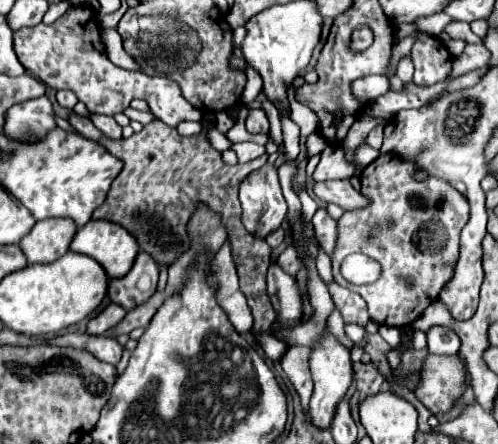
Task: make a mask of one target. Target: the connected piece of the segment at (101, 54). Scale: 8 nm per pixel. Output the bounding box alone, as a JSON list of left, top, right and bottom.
[14,5,202,127]

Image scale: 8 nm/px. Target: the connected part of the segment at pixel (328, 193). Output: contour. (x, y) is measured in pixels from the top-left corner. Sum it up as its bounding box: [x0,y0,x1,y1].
[314,179,370,211]

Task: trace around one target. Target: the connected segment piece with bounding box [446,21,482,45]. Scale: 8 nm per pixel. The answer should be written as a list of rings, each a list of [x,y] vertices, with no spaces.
[[[456,21],[456,23],[452,23],[452,25],[448,25],[446,27],[446,33],[450,35],[450,39],[462,39],[462,41],[466,41],[466,43],[482,43],[482,39],[480,37],[476,37],[474,33],[472,33],[472,29],[470,29],[470,25],[468,23],[460,23],[460,21]]]

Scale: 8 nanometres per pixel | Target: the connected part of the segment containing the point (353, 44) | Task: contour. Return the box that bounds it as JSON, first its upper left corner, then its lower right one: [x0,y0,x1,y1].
[350,25,372,51]

